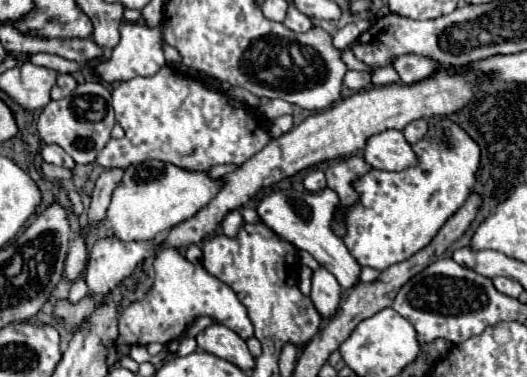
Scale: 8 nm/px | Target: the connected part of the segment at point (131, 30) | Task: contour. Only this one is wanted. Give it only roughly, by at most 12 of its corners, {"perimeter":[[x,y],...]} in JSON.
{"perimeter":[[124,22],[92,74],[114,84],[164,64],[162,26]]}

